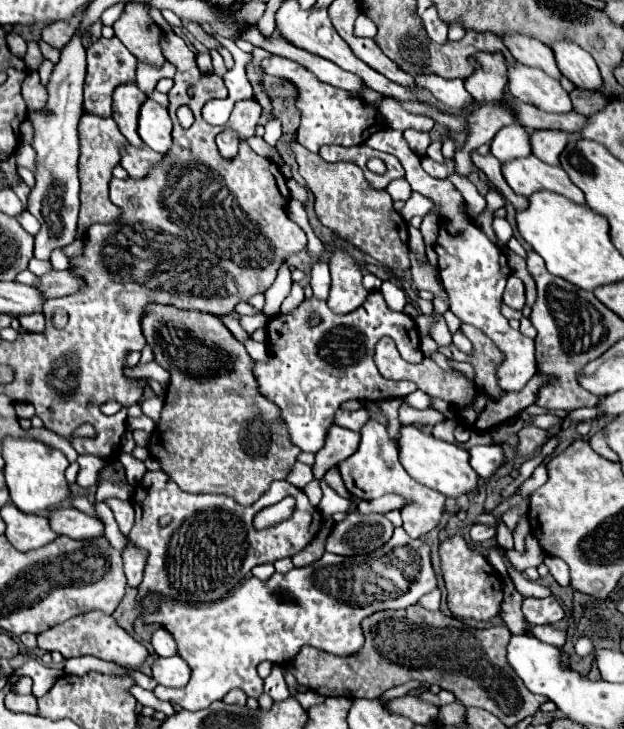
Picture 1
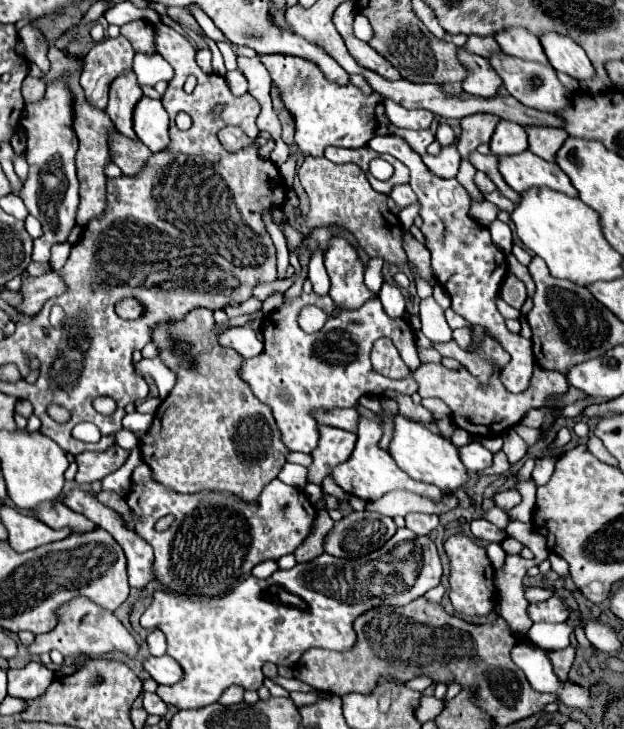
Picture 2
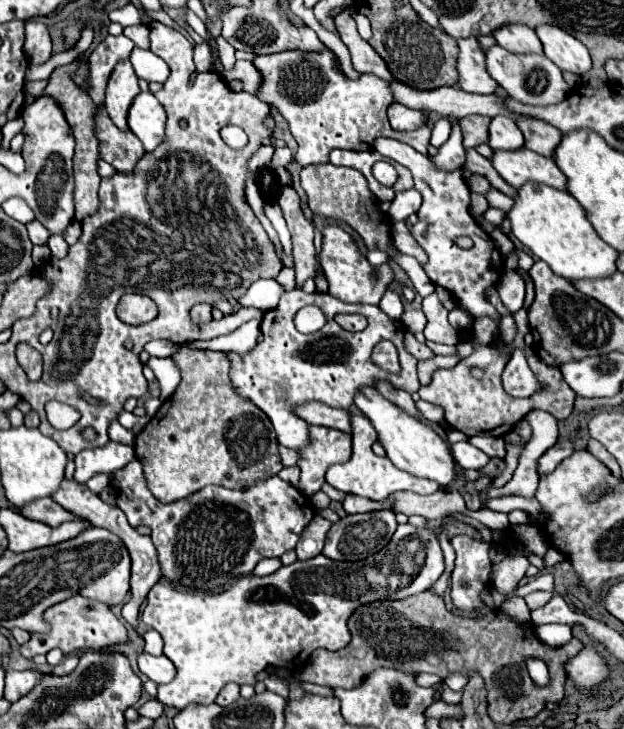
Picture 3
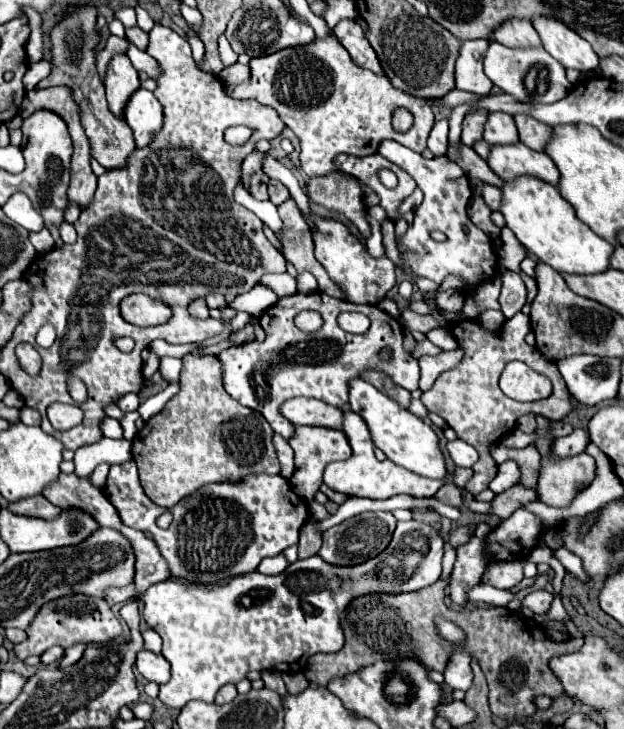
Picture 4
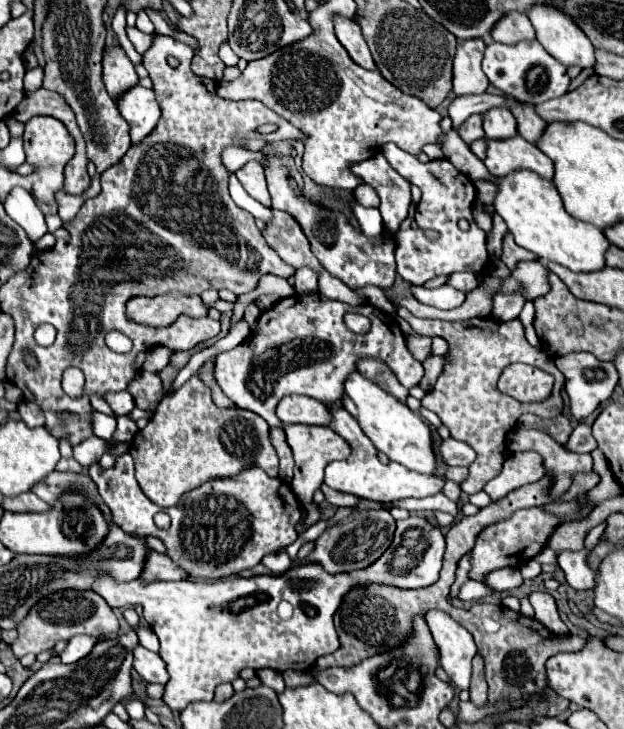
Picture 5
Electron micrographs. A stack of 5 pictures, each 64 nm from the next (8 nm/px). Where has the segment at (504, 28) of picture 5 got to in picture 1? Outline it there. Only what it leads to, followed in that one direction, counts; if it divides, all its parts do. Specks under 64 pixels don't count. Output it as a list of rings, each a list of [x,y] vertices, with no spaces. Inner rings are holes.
[[[520,34],[520,36],[504,38],[504,44],[508,46],[508,50],[512,52],[512,56],[518,62],[534,66],[534,68],[540,68],[540,70],[548,72],[548,76],[552,76],[556,80],[562,78],[562,72],[560,72],[560,68],[556,64],[554,52],[544,42]]]

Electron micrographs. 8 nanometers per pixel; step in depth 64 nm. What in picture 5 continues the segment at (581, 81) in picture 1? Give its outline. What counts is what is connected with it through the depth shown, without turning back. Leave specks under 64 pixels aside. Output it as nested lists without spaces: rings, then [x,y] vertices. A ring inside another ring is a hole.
[[[534,6],[528,10],[528,18],[536,30],[536,40],[544,44],[548,54],[556,56],[564,66],[594,68],[596,56],[592,42],[564,12],[550,6]]]

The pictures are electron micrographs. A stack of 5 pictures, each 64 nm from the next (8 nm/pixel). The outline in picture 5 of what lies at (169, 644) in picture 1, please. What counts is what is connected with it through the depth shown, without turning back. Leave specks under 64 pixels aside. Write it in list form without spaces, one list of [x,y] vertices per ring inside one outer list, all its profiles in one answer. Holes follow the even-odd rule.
[[[138,628],[138,636],[140,636],[140,644],[152,652],[160,650],[160,642],[158,636],[152,632],[152,628]]]

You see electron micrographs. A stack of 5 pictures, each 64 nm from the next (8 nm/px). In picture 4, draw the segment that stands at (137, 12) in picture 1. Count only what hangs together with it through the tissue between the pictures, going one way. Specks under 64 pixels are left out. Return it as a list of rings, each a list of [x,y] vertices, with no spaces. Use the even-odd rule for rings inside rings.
[[[138,26],[126,28],[126,38],[128,38],[136,48],[140,48],[140,50],[146,50],[146,46],[148,46],[148,34],[146,34],[144,30],[140,30]]]

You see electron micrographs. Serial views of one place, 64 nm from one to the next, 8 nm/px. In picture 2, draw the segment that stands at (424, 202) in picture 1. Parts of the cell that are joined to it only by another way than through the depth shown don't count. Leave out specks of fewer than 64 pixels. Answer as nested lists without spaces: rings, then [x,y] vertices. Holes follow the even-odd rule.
[[[414,202],[414,204],[406,206],[406,208],[402,208],[400,214],[398,214],[398,218],[400,218],[402,224],[404,224],[404,228],[410,228],[416,216],[420,216],[420,202]]]

